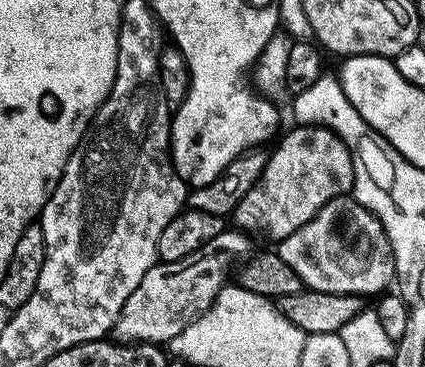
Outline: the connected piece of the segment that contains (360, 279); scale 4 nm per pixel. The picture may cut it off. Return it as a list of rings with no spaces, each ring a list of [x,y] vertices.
[[[351,196],[329,200],[309,224],[278,243],[277,253],[301,276],[306,289],[317,292],[379,296],[397,278],[395,257],[383,226]]]

